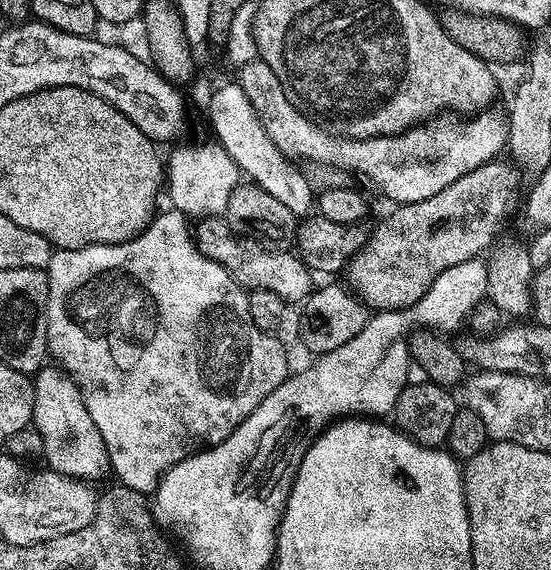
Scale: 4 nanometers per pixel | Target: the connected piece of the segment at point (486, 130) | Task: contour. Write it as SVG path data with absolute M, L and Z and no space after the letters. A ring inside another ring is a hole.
M260 59L248 61L246 65L240 66L236 70L235 81L241 85L243 92L250 100L251 107L254 108L255 115L258 116L265 128L267 135L275 143L275 147L283 154L293 159L303 157L307 162L325 164L338 168L342 171L348 169L358 169L361 173L366 173L387 196L397 205L415 203L423 199L431 199L431 195L439 195L443 187L451 187L455 179L475 171L475 167L486 165L488 161L500 158L507 145L507 125L493 114L493 111L483 111L466 123L462 129L456 129L453 125L433 125L437 123L422 123L413 126L405 133L399 133L396 137L372 137L366 141L355 141L349 137L335 137L330 133L325 133L311 119L307 119L287 99L279 79L275 79L275 71L267 67L267 63Z

